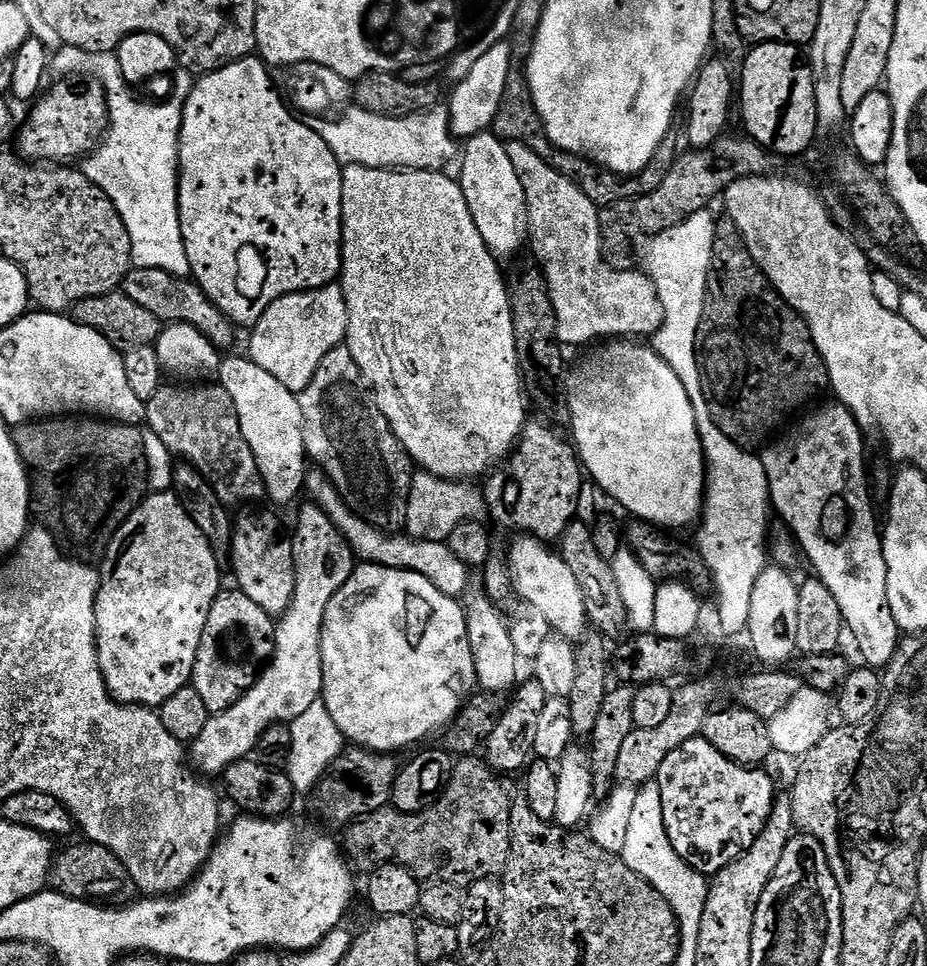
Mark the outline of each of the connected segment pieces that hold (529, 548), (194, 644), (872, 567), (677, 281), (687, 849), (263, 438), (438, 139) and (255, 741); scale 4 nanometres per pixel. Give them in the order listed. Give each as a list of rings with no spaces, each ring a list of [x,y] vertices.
[[[527,534],[519,537],[516,544],[516,557],[510,560],[510,568],[514,573],[514,584],[529,600],[531,607],[541,612],[549,620],[551,627],[565,628],[567,635],[572,638],[584,636],[590,631],[587,604],[584,588],[575,576],[573,570],[559,551],[551,552],[549,545],[539,536]]]
[[[172,490],[152,492],[132,513],[126,525],[132,533],[112,568],[112,577],[103,581],[96,608],[100,668],[105,672],[109,688],[121,703],[143,704],[153,710],[193,683],[202,634],[216,597],[222,591],[217,549],[199,528],[189,506],[175,495],[180,497]]]
[[[833,402],[829,408],[820,408],[813,416],[808,416],[781,444],[776,444],[766,455],[766,467],[768,469],[768,482],[770,485],[770,500],[773,505],[781,504],[784,507],[784,516],[792,526],[793,532],[800,538],[799,545],[803,553],[808,554],[809,560],[816,567],[815,575],[827,586],[834,598],[838,598],[838,606],[844,615],[844,622],[850,636],[856,639],[856,644],[860,647],[860,652],[864,655],[863,663],[877,670],[883,669],[892,663],[896,652],[900,649],[902,633],[898,622],[894,620],[894,614],[890,610],[888,601],[888,567],[884,557],[884,542],[882,539],[882,528],[878,523],[876,525],[876,512],[872,509],[872,492],[868,489],[868,464],[864,461],[864,436],[860,433],[862,429],[861,421],[852,415],[850,409],[845,408],[839,402]]]
[[[705,210],[683,220],[678,226],[658,234],[646,253],[652,263],[650,269],[660,297],[664,303],[666,319],[654,337],[654,347],[661,354],[669,354],[676,348],[676,336],[689,336],[699,341],[702,336],[700,323],[705,323],[706,309],[710,304],[708,279],[712,276],[712,259],[716,256],[716,220],[711,211]]]
[[[697,738],[690,742],[682,742],[678,750],[674,750],[662,762],[655,783],[660,786],[662,794],[662,810],[670,842],[676,852],[696,871],[705,874],[721,872],[730,862],[734,862],[754,846],[754,842],[762,834],[772,813],[772,805],[778,795],[778,789],[772,780],[759,767],[736,764],[726,754],[718,751],[707,738]]]
[[[246,356],[227,357],[221,367],[220,382],[234,398],[243,433],[260,463],[267,497],[276,504],[290,503],[300,491],[305,491],[310,475],[310,457],[304,441],[304,411],[299,397],[270,371]]]
[[[352,106],[341,111],[335,118],[325,120],[328,121],[324,124],[324,132],[322,131],[323,141],[328,145],[329,151],[335,153],[345,165],[440,170],[445,167],[443,164],[447,160],[456,156],[458,140],[452,131],[449,109],[444,106],[437,106],[427,112],[416,112],[413,116],[393,116]]]
[[[316,502],[301,510],[296,532],[300,535],[296,597],[279,621],[276,651],[256,685],[237,704],[213,715],[206,730],[194,741],[200,755],[199,767],[205,773],[224,774],[232,764],[249,759],[270,729],[294,722],[324,695],[324,619],[334,594],[354,575],[354,553],[335,521]]]

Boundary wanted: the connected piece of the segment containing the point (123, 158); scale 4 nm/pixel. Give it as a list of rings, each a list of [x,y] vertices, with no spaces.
[[[67,46],[61,47],[61,52],[54,56],[54,64],[61,68],[64,72],[84,72],[89,68],[89,73],[95,74],[100,83],[104,85],[108,94],[108,109],[110,111],[110,123],[108,131],[102,141],[97,147],[94,153],[94,159],[100,163],[100,168],[104,171],[104,176],[108,180],[112,180],[111,197],[112,201],[115,202],[117,210],[120,211],[120,217],[124,219],[124,225],[128,228],[128,231],[132,234],[132,262],[135,267],[138,268],[157,268],[158,270],[166,270],[170,274],[175,276],[187,277],[192,271],[192,263],[188,261],[188,254],[186,252],[186,246],[184,245],[184,234],[182,232],[182,226],[180,225],[180,160],[181,160],[181,128],[184,125],[184,104],[192,93],[192,88],[196,81],[194,75],[186,68],[186,66],[179,67],[173,78],[175,80],[175,94],[176,96],[170,99],[168,102],[162,104],[147,104],[144,100],[139,100],[135,96],[133,89],[130,87],[127,80],[124,79],[122,72],[122,66],[120,65],[120,59],[115,54],[89,54],[83,51],[81,48],[70,48]]]

